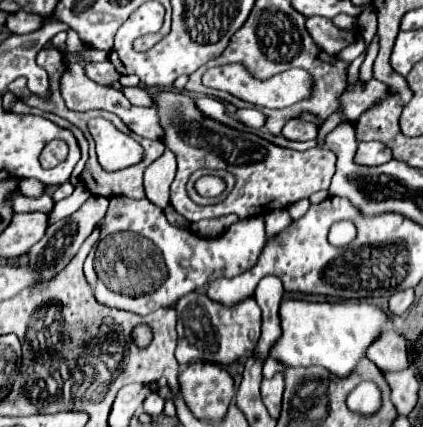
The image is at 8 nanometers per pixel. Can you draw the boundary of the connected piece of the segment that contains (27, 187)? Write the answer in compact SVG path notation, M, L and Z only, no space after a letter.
M21 179L21 181L19 181L19 189L21 189L27 197L39 197L39 195L43 195L45 185L43 185L41 181L37 181L37 179Z

